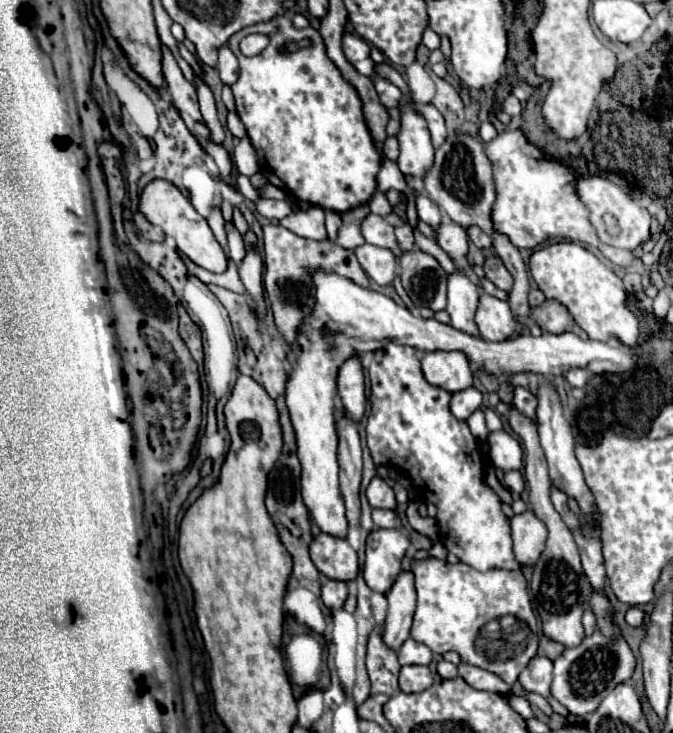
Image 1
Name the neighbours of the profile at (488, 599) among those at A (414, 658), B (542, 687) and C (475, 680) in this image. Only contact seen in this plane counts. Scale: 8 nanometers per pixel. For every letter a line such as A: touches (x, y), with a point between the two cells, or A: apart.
A: touches (423, 643)
B: touches (525, 667)
C: touches (487, 670)

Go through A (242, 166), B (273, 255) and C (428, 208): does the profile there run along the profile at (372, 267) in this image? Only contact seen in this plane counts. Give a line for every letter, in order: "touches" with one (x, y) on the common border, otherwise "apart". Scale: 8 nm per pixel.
A: apart
B: touches (361, 266)
C: apart

